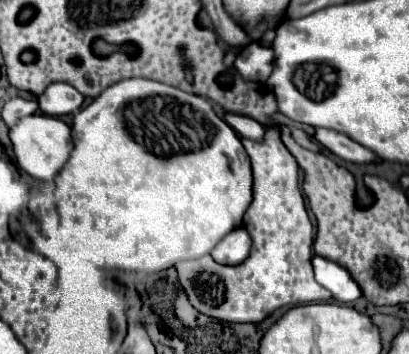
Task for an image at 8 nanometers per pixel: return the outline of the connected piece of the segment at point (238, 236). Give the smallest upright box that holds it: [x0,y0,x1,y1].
[212,227,250,265]

